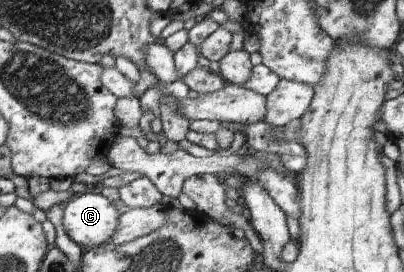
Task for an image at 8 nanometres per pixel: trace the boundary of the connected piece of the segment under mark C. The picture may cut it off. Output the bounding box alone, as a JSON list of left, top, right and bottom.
[62,190,120,251]

